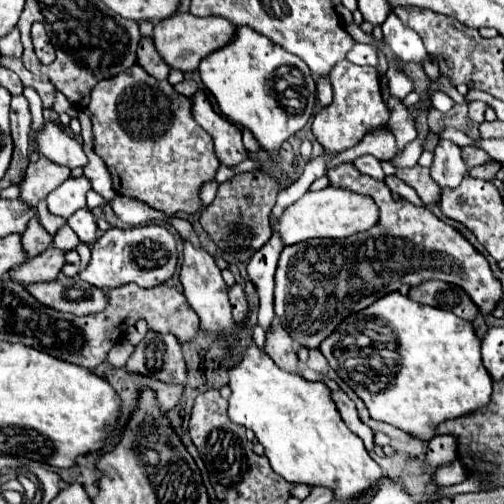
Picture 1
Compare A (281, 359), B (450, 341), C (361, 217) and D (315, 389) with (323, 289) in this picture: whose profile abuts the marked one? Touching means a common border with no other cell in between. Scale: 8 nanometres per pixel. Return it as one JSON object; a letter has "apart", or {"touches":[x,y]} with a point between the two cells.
{"A":{"touches":[286,331]},"B":{"touches":[356,312]},"C":{"touches":[361,194]},"D":"apart"}

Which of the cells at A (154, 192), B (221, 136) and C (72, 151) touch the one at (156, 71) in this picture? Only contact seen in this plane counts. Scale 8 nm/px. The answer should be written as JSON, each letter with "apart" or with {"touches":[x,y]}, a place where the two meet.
{"A":{"touches":[150,74]},"B":"apart","C":"apart"}

